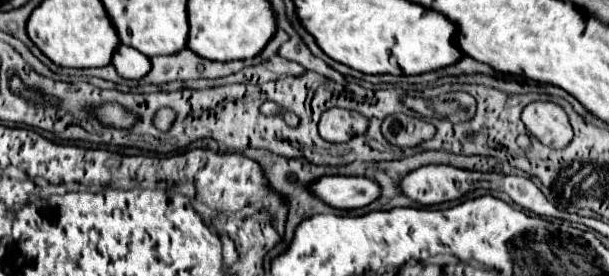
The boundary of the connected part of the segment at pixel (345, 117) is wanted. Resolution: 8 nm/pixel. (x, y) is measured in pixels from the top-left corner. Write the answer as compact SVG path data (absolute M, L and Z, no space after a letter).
M332 107L328 109L318 123L318 133L324 141L330 143L346 143L354 135L362 135L368 129L366 117L362 117L358 111Z

